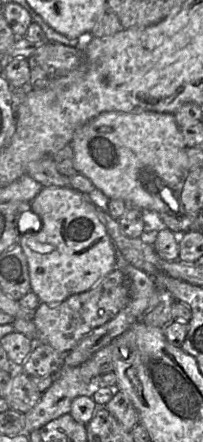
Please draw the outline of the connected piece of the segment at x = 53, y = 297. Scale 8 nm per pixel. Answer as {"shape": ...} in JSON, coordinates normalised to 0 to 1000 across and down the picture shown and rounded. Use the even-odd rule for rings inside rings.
{"shape":[[[212,423],[148,459],[148,475],[197,491],[207,514],[182,525],[108,529],[89,554],[108,559],[133,586],[148,656],[187,670],[202,686],[300,686],[350,667],[433,658],[571,609],[567,557],[493,500],[468,466],[438,455],[433,439],[350,423]]]}

